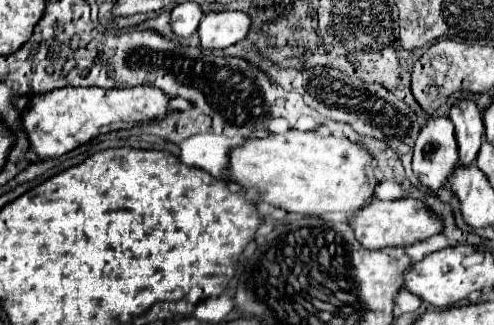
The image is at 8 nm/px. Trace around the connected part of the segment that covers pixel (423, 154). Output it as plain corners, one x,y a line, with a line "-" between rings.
432,117
420,129
414,145
414,175
432,191
446,185
450,171
458,163
454,125
448,117

